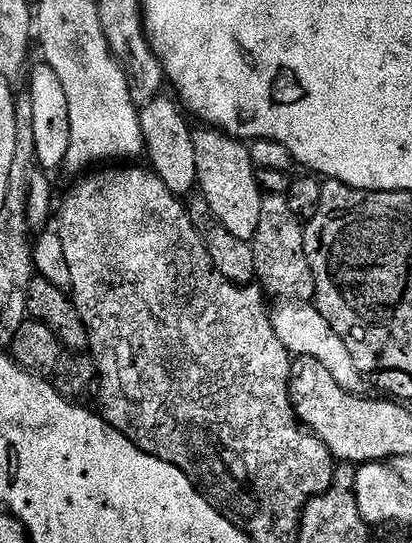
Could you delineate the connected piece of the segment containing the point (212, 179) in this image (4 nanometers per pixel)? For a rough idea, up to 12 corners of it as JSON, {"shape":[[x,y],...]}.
{"shape":[[194,131],[197,190],[232,237],[253,240],[263,191],[249,146]]}

